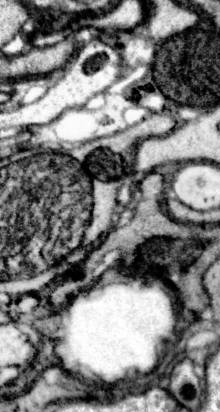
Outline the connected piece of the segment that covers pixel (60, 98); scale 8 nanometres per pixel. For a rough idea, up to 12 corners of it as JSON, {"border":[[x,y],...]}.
{"border":[[94,38],[24,116],[84,106],[120,76],[120,54]]}

